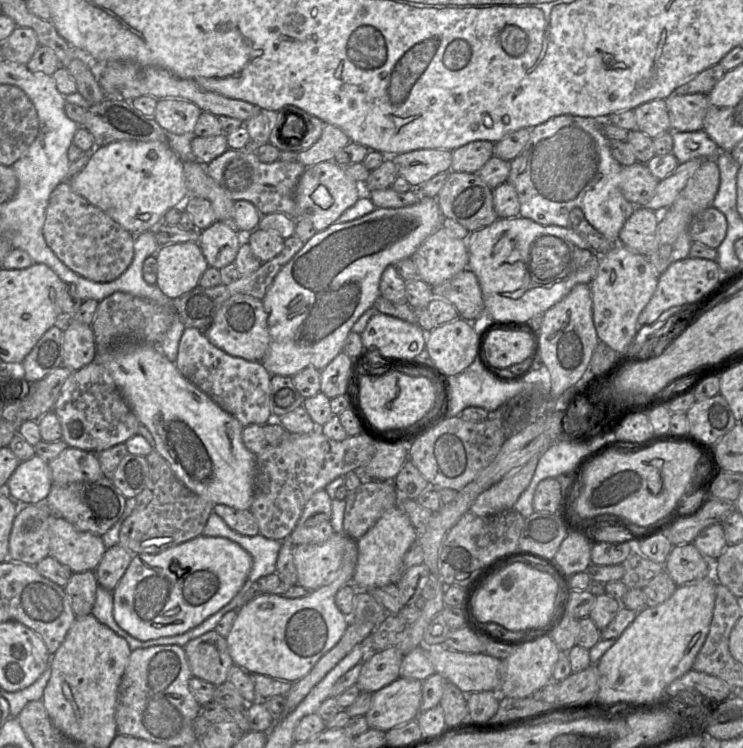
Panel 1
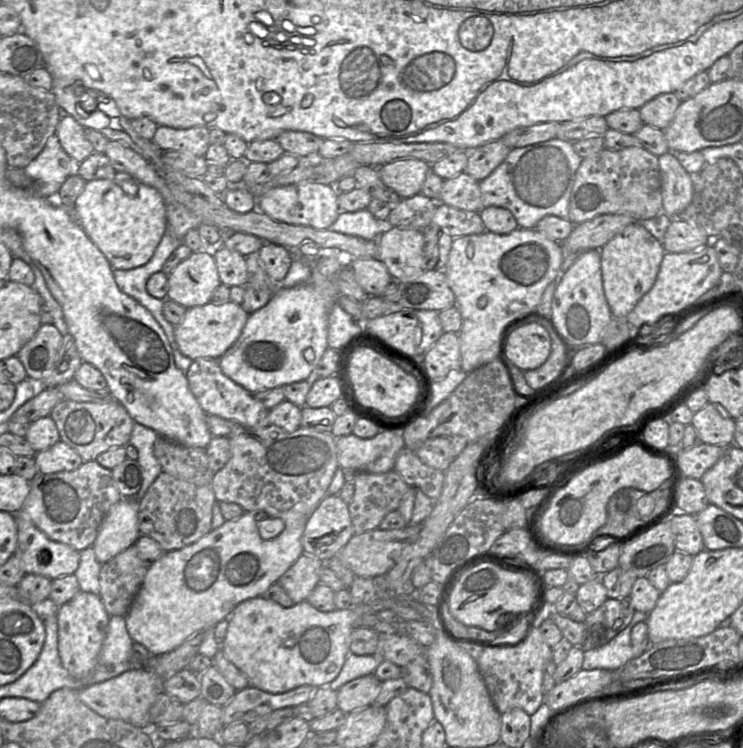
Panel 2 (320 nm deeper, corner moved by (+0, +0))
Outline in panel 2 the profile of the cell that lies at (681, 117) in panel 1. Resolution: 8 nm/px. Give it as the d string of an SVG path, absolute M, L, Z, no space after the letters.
M675 93L655 97L639 109L643 124L665 130L672 123L680 104Z

